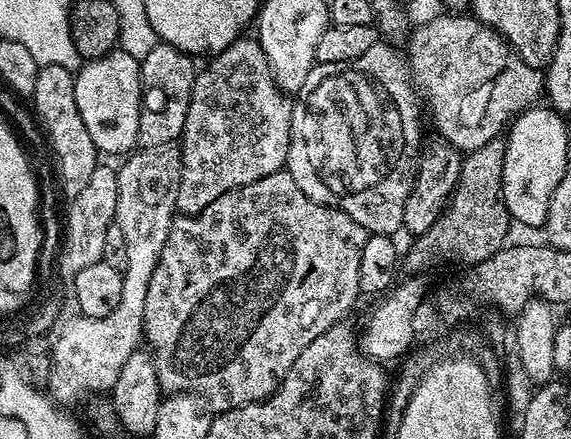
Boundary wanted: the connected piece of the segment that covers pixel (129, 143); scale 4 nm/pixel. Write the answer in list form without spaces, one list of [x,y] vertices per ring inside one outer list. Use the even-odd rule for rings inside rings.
[[[115,49],[104,57],[83,62],[74,77],[76,89],[76,109],[80,109],[80,118],[92,136],[92,145],[103,156],[125,156],[135,150],[140,125],[140,109],[142,108],[142,69],[139,60],[133,59],[127,51]]]

